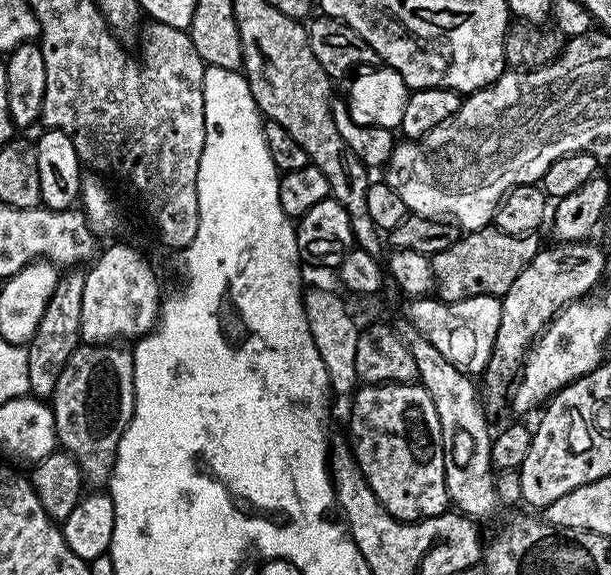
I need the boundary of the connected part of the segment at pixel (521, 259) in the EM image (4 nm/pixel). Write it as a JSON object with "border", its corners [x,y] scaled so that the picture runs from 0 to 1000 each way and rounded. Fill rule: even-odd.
{"border":[[[812,395],[776,398],[750,410],[732,437],[707,442],[714,515],[725,523],[756,523],[784,513],[825,517],[836,492],[843,492],[849,471],[856,471],[856,464],[863,464],[863,457],[876,450],[889,430],[882,414],[879,409],[830,409],[830,402],[817,402]]]}

